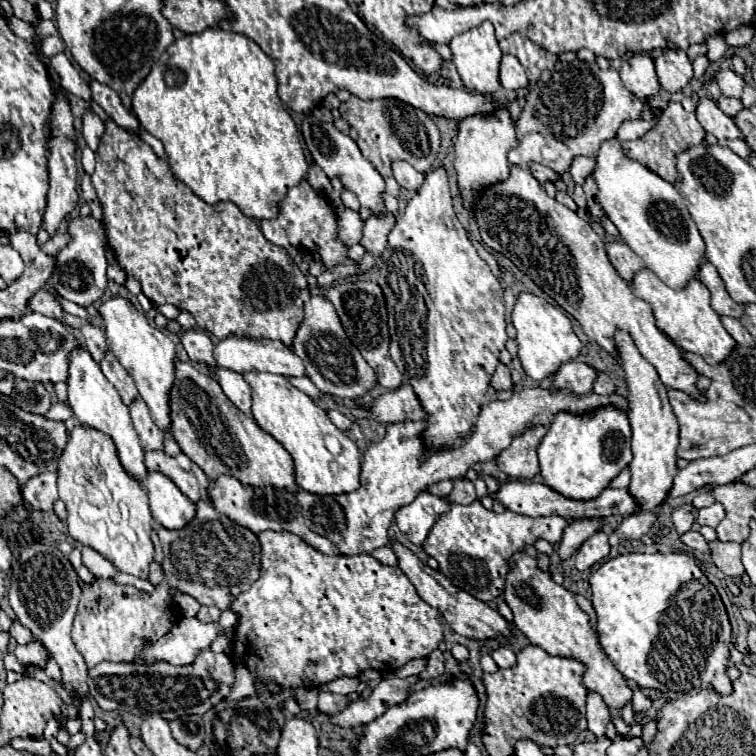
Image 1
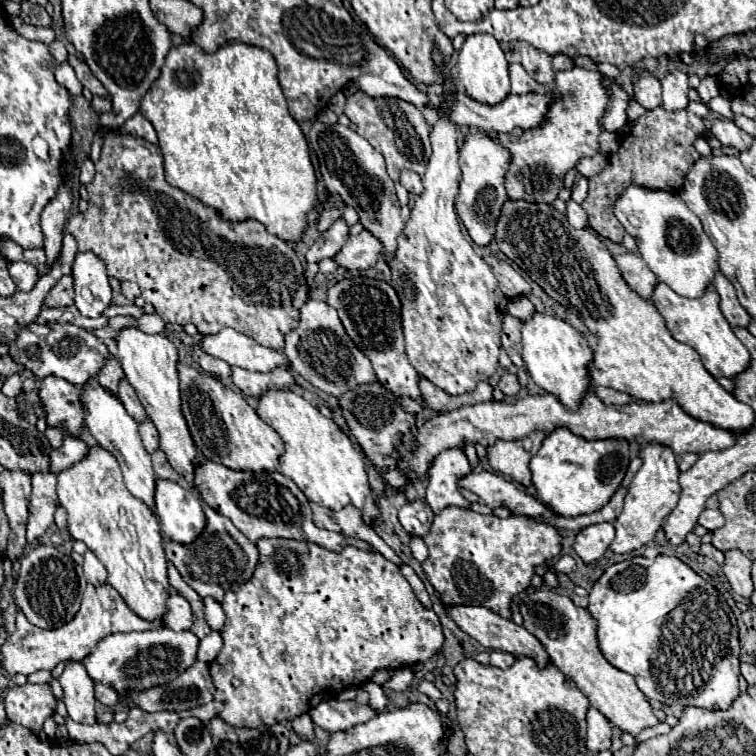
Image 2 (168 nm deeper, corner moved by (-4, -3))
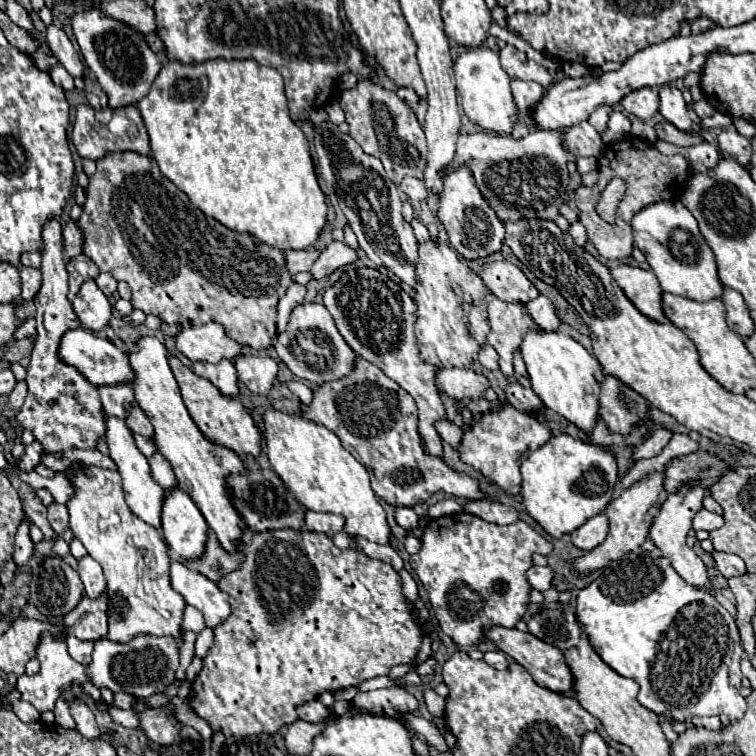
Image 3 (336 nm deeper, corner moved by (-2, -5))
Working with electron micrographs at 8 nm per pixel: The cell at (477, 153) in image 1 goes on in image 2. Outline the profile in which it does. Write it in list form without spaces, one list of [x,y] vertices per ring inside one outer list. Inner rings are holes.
[[[484,132],[468,134],[464,146],[460,146],[462,180],[456,196],[456,214],[476,246],[488,246],[494,240],[496,222],[500,218],[502,204],[506,202],[504,178],[506,178],[508,162],[510,162],[510,152],[498,140],[492,140]]]

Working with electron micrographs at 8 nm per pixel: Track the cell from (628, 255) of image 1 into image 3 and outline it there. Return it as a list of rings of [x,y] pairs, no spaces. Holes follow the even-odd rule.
[[[620,264],[612,268],[612,278],[624,290],[628,300],[648,318],[656,322],[668,322],[662,314],[662,288],[650,270],[638,266]]]

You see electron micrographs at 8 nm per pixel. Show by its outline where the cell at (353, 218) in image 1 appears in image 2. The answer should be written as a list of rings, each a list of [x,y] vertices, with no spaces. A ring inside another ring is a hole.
[[[336,220],[326,232],[318,236],[314,246],[306,252],[308,262],[320,262],[322,258],[332,258],[348,238],[348,224],[344,220]]]

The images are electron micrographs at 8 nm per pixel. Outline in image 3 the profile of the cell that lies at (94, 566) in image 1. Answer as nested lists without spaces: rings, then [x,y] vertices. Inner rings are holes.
[[[84,556],[80,562],[78,562],[78,574],[84,582],[84,588],[86,588],[86,596],[90,598],[96,598],[98,594],[102,594],[106,590],[106,580],[104,580],[104,574],[102,574],[102,568],[96,560],[92,560],[90,556]]]

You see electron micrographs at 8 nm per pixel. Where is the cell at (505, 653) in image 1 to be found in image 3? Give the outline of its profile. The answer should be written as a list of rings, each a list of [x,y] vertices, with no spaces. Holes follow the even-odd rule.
[[[486,652],[484,654],[484,660],[492,666],[492,668],[496,668],[496,670],[504,670],[504,668],[508,668],[508,656],[504,654],[504,652]]]

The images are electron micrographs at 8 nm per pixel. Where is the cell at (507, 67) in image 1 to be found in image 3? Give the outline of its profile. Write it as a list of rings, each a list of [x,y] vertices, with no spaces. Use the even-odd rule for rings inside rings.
[[[512,78],[512,94],[514,94],[514,102],[518,106],[518,114],[520,118],[526,122],[526,110],[530,110],[530,106],[534,106],[534,102],[538,102],[538,98],[542,98],[546,90],[530,80],[518,80]]]

